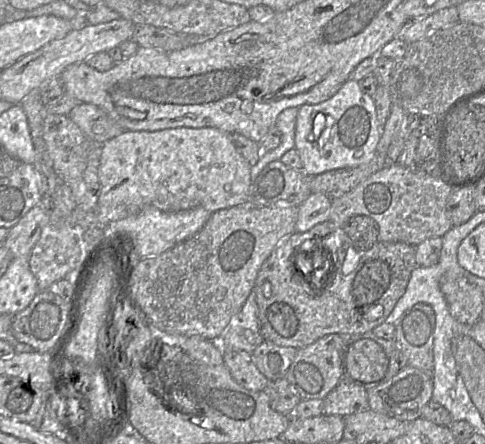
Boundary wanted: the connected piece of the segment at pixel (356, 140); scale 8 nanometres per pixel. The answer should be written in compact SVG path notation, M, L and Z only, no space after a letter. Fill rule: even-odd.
M348 79L330 99L318 104L305 104L299 107L295 127L295 149L302 161L301 170L309 176L316 176L330 170L366 164L377 154L377 144L381 134L382 127L377 120L373 97L364 93L357 81ZM318 114L323 114L328 118L331 130L329 140L323 145L319 144L313 131L314 119Z

